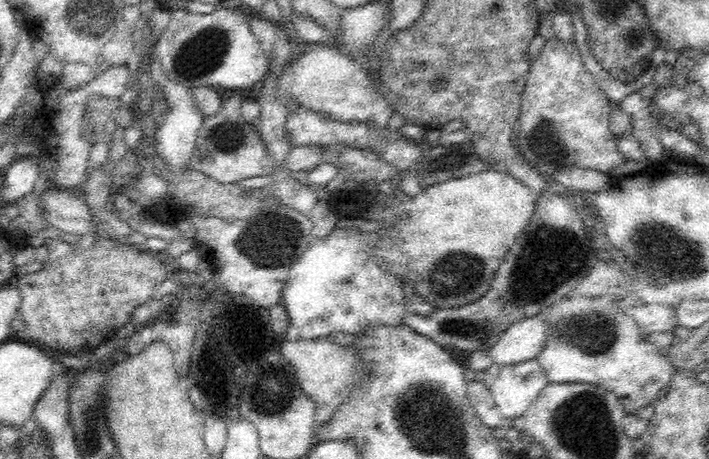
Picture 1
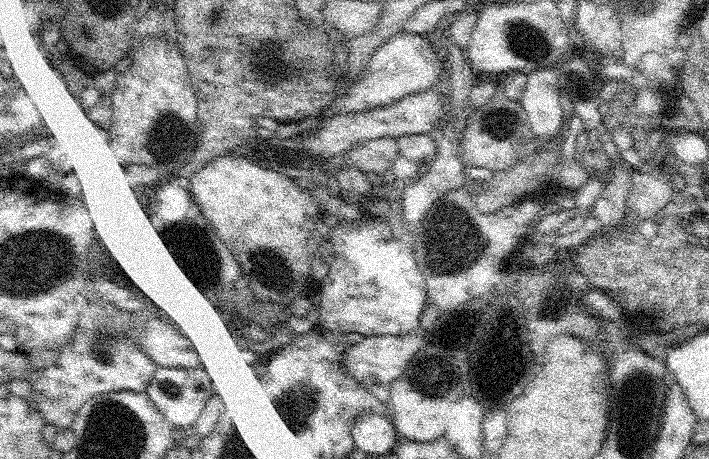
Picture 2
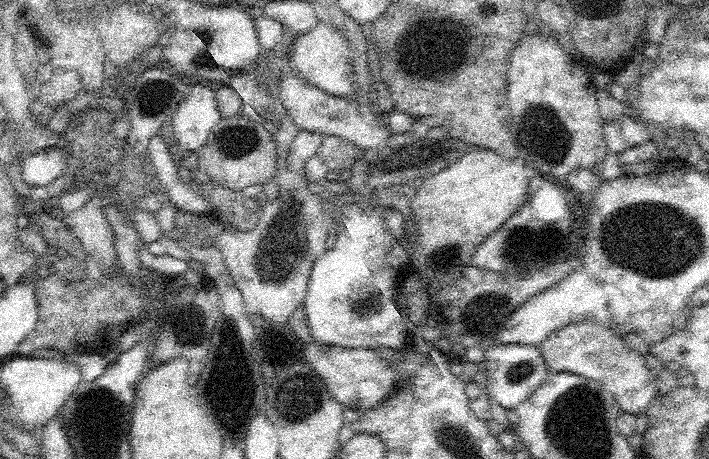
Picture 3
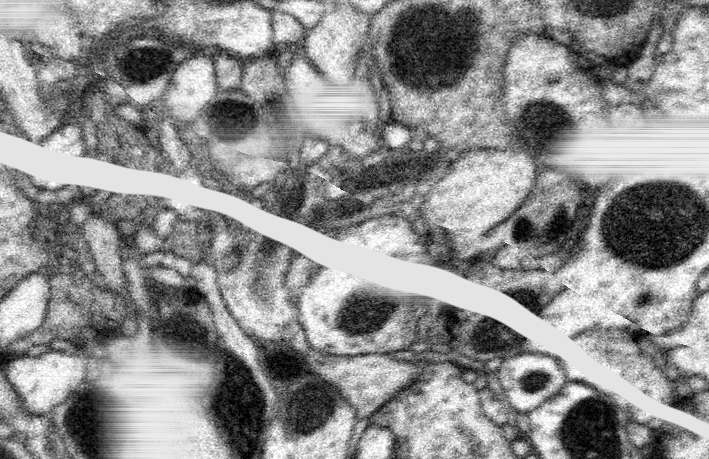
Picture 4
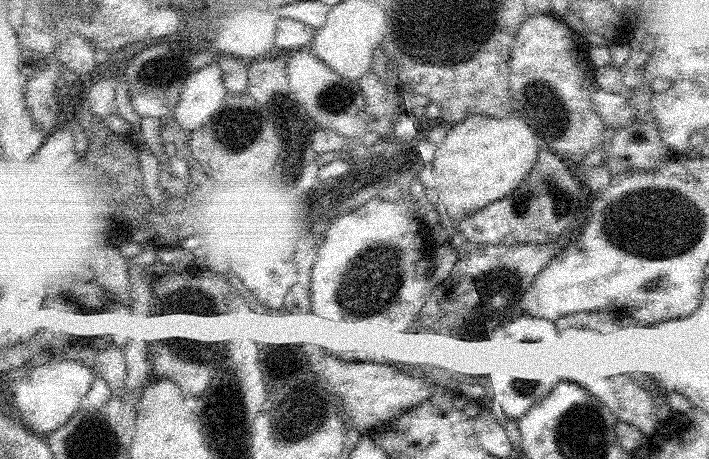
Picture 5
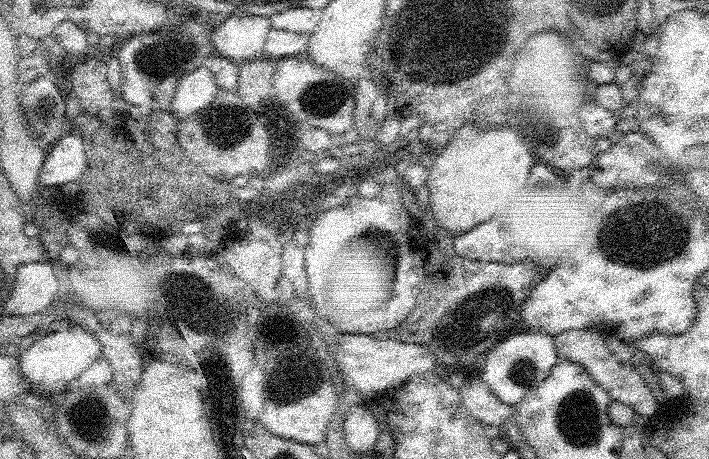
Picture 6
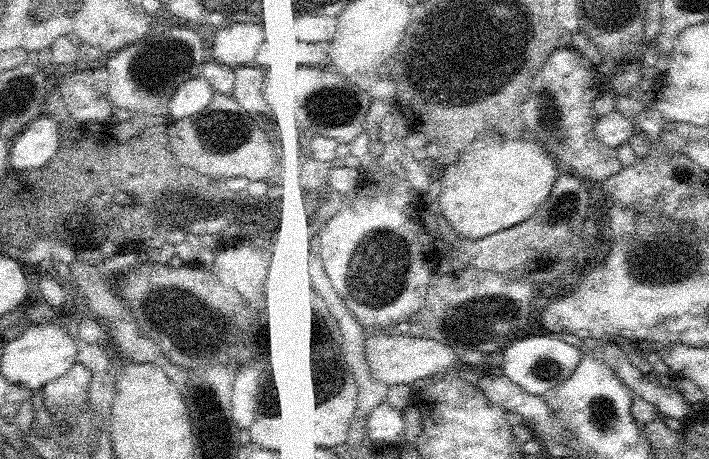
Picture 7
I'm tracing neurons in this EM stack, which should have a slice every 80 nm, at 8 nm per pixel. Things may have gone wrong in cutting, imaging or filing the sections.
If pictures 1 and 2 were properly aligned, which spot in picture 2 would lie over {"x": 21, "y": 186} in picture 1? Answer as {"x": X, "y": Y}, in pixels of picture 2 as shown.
{"x": 694, "y": 161}

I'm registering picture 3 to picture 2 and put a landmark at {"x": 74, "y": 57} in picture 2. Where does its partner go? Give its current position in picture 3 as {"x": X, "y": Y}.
{"x": 632, "y": 59}

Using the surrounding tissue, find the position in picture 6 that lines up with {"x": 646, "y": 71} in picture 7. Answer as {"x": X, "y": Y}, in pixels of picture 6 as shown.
{"x": 631, "y": 57}

